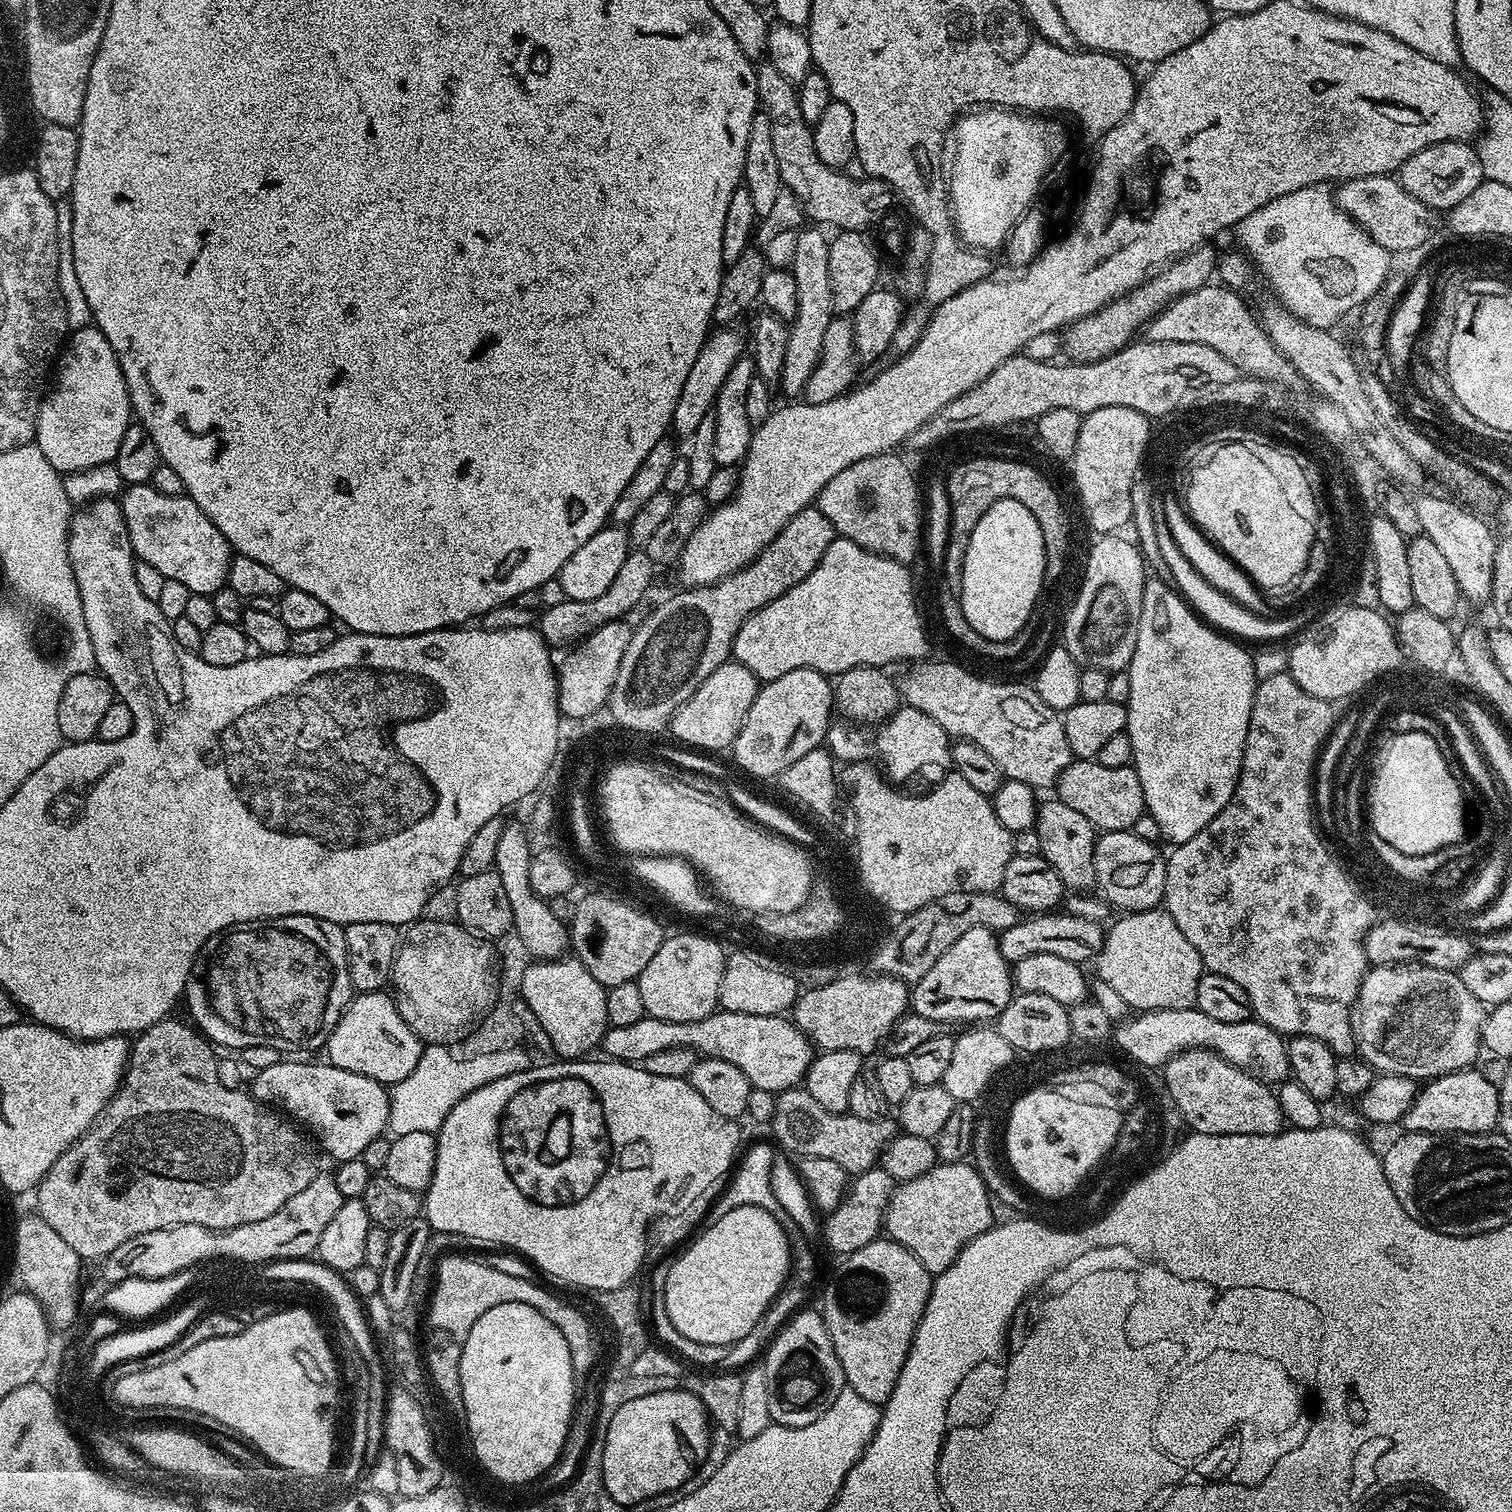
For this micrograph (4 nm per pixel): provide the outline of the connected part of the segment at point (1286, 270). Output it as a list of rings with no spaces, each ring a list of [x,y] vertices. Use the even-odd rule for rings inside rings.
[[[1311,184],[1302,190],[1282,194],[1274,202],[1266,202],[1254,214],[1242,218],[1234,235],[1240,239],[1239,247],[1252,261],[1255,271],[1264,275],[1266,283],[1272,287],[1279,303],[1299,320],[1306,321],[1315,328],[1331,329],[1347,312],[1355,313],[1361,304],[1382,286],[1382,282],[1393,271],[1393,253],[1388,252],[1370,234],[1366,234],[1336,204],[1336,197],[1323,184]]]

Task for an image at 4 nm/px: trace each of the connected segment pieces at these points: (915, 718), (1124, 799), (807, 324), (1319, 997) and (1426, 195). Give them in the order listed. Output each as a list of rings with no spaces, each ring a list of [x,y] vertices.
[[[901,706],[887,720],[883,721],[875,732],[876,752],[880,755],[881,760],[879,763],[889,781],[908,780],[915,772],[920,772],[923,768],[952,764],[952,750],[948,733],[942,730],[942,726],[938,726],[938,722],[934,722],[934,718],[922,714],[922,710]]]
[[[1073,759],[1072,764],[1066,766],[1066,770],[1062,770],[1062,774],[1056,780],[1054,792],[1062,802],[1066,802],[1066,806],[1078,810],[1078,814],[1083,814],[1086,822],[1090,822],[1100,832],[1127,832],[1134,826],[1134,822],[1138,822],[1138,818],[1146,812],[1142,782],[1138,782],[1138,774],[1131,766],[1111,768],[1102,766],[1096,760]]]
[[[797,243],[796,256],[792,259],[790,271],[798,290],[798,310],[790,322],[784,369],[778,384],[779,387],[784,387],[788,398],[796,398],[803,393],[806,382],[818,362],[822,350],[822,338],[826,334],[826,326],[830,326],[830,322],[834,319],[832,299],[830,298],[827,247],[823,243],[821,245]]]
[[[1250,716],[1244,761],[1234,794],[1228,805],[1207,826],[1198,830],[1198,834],[1194,834],[1190,842],[1177,844],[1171,849],[1172,853],[1170,851],[1167,853],[1166,886],[1162,904],[1174,918],[1174,922],[1178,922],[1178,930],[1186,934],[1190,946],[1198,950],[1200,961],[1204,963],[1205,969],[1214,974],[1222,974],[1222,978],[1232,979],[1236,985],[1242,986],[1242,990],[1246,990],[1246,998],[1250,998],[1252,1015],[1255,1019],[1270,1026],[1285,1038],[1293,1036],[1318,1038],[1326,1042],[1337,1057],[1348,1058],[1356,1052],[1356,1043],[1352,1037],[1352,1003],[1360,993],[1364,973],[1370,967],[1361,955],[1359,939],[1363,936],[1364,928],[1368,927],[1369,920],[1372,920],[1372,909],[1368,908],[1359,896],[1356,896],[1351,885],[1344,880],[1343,873],[1336,868],[1333,849],[1328,849],[1324,845],[1323,838],[1320,837],[1321,829],[1314,819],[1314,794],[1306,794],[1314,790],[1304,790],[1304,780],[1313,771],[1311,768],[1317,767],[1321,759],[1321,752],[1314,752],[1313,757],[1312,750],[1314,746],[1296,748],[1296,730],[1290,730],[1290,726],[1274,726],[1274,720],[1258,720],[1256,716]]]
[[[1451,140],[1426,146],[1418,150],[1418,154],[1406,158],[1399,170],[1398,179],[1406,194],[1412,194],[1426,207],[1433,210],[1450,210],[1455,204],[1462,203],[1469,194],[1474,194],[1474,190],[1478,190],[1485,178],[1479,151],[1471,143]]]

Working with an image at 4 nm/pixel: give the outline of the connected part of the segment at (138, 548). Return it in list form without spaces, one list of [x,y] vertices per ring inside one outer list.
[[[150,483],[134,484],[123,490],[124,497],[119,497],[118,503],[126,522],[128,543],[137,561],[148,562],[164,579],[182,582],[182,586],[186,586],[197,596],[211,597],[213,592],[227,585],[228,566],[232,563],[234,549],[222,530],[218,530],[218,526],[214,526],[214,522],[206,518],[203,510],[187,494],[171,496],[159,493]]]

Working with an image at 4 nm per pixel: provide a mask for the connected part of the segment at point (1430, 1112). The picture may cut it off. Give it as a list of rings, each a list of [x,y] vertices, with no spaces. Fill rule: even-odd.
[[[1475,1067],[1463,1068],[1427,1081],[1404,1114],[1404,1132],[1453,1132],[1482,1134],[1491,1132],[1500,1122],[1500,1089],[1476,1072]]]

